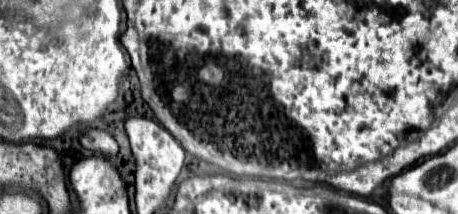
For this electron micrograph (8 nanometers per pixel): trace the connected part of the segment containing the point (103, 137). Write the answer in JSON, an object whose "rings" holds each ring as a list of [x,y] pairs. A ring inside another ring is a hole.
{"rings":[[[91,127],[85,133],[81,133],[79,141],[81,141],[81,145],[85,149],[89,149],[93,153],[103,153],[107,157],[113,157],[119,151],[119,145],[113,139],[113,135],[107,133],[107,131],[103,131],[103,129],[97,129],[97,127]]]}

